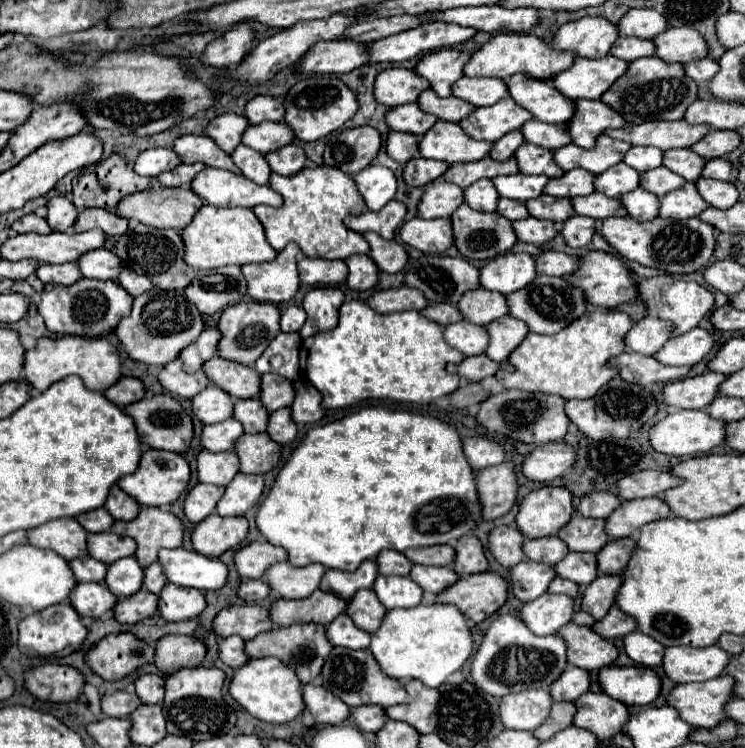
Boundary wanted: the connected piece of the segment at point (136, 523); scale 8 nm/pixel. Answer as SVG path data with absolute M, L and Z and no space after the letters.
M141 507L133 521L115 521L111 527L117 535L129 535L137 543L135 559L145 569L157 561L157 551L163 547L181 547L183 525L181 521L161 507Z

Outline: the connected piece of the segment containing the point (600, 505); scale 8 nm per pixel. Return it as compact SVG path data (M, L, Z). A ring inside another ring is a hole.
M591 493L591 495L585 495L575 511L583 517L599 517L599 519L605 519L613 509L619 507L619 497L611 495L611 493Z

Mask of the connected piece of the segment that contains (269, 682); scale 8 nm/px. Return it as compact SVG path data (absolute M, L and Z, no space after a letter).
M275 657L251 659L243 667L235 669L235 675L229 683L229 695L247 713L265 723L289 723L305 709L301 699L301 683L295 677L295 671L291 671L291 667L283 665Z

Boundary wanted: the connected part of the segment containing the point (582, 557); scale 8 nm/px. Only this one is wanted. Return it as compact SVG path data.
M567 553L553 569L561 579L569 579L577 585L589 585L599 575L595 553Z

